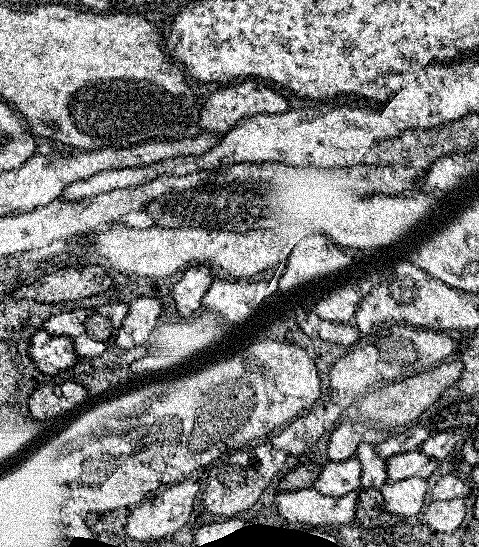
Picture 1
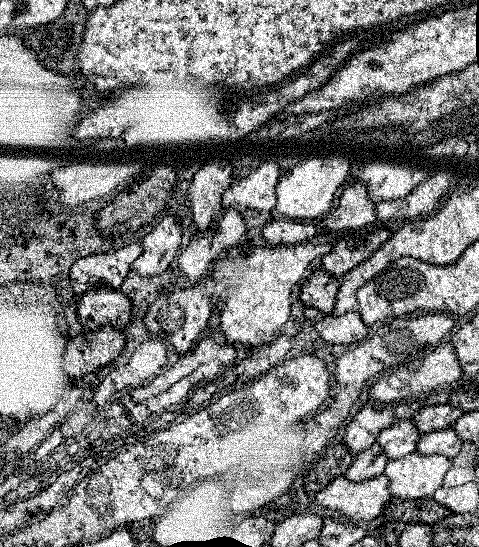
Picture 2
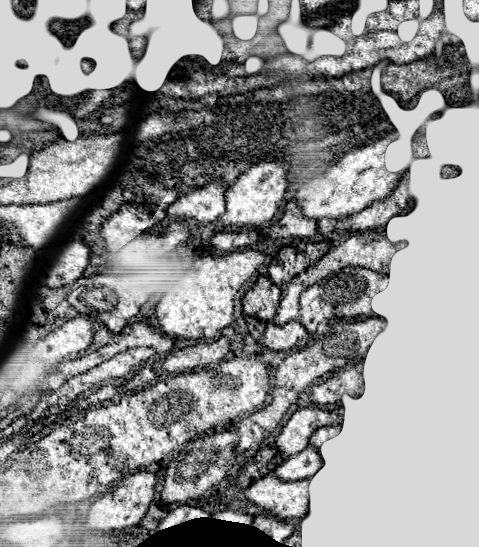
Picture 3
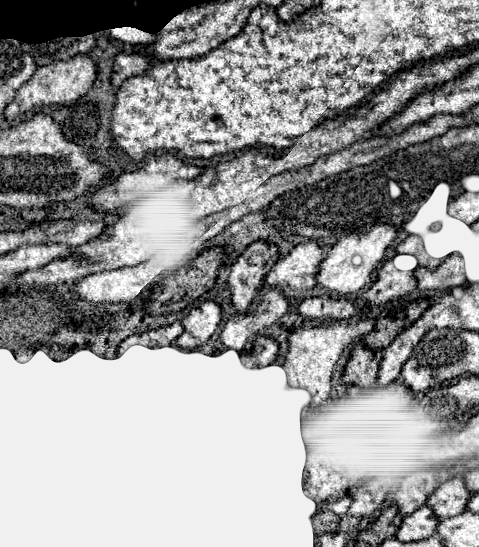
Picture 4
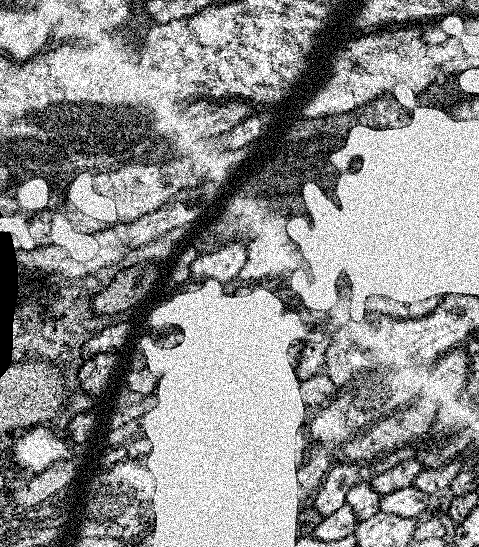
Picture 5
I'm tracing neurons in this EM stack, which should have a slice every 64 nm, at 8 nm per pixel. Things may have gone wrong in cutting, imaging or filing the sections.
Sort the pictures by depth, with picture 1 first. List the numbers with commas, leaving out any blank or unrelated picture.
1, 5, 3, 2, 4

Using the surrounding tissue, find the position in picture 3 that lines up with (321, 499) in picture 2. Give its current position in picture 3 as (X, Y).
(261, 491)

